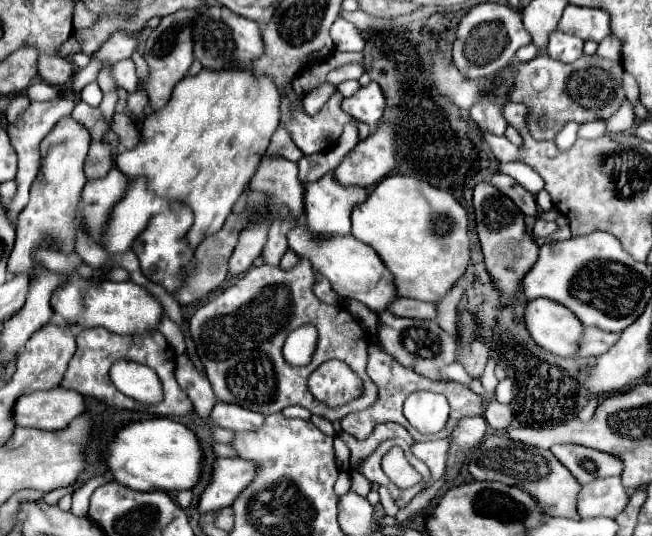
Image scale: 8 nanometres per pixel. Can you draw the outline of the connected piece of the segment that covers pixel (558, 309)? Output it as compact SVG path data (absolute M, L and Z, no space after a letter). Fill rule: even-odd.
M547 298L531 300L525 308L525 324L533 340L545 350L563 358L577 356L585 326L563 304Z

